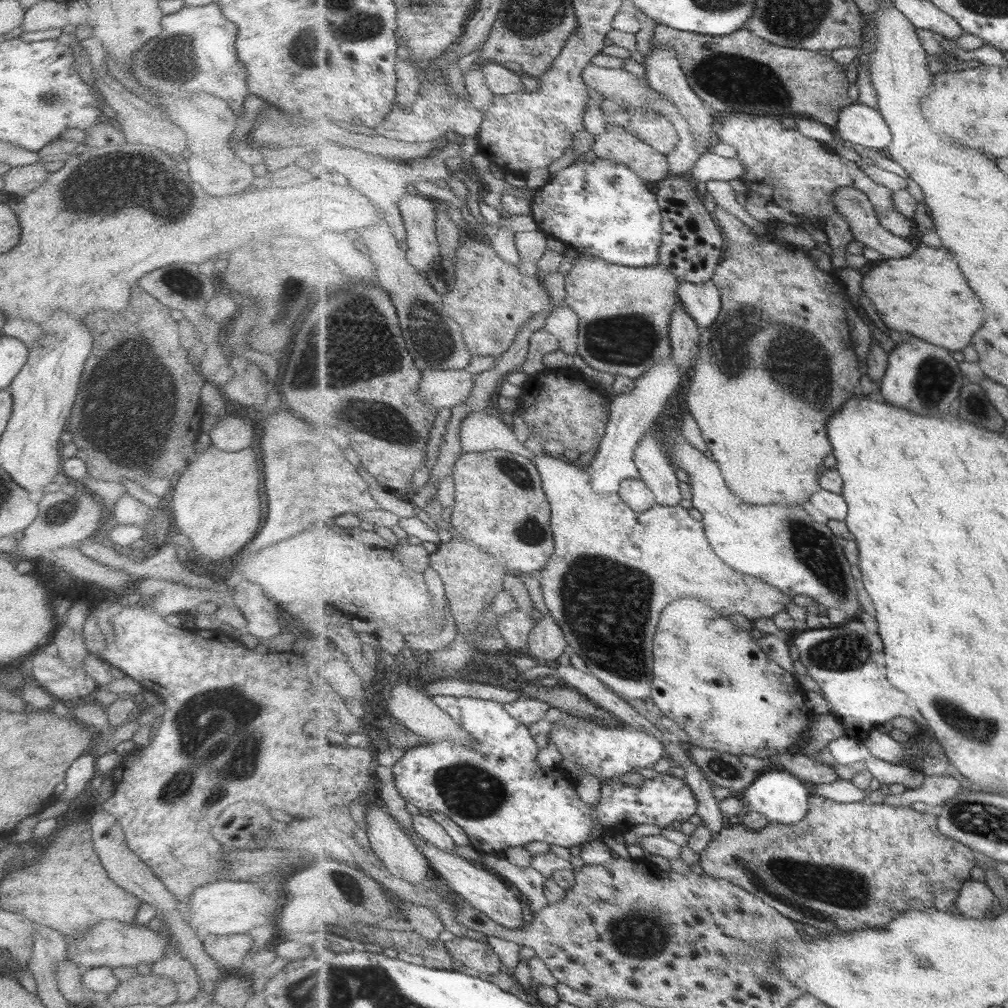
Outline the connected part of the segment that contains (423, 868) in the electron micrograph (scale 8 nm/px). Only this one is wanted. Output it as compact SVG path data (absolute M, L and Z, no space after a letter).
M370 805L367 811L366 824L371 848L396 877L412 883L428 879L427 874L429 874L429 867L431 867L429 859L417 845L413 844L406 830L399 825L399 822L389 812Z

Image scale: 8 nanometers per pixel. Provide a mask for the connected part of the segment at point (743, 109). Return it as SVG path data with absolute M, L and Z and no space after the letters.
M658 24L653 45L677 51L691 88L710 109L722 115L729 112L775 118L808 117L834 129L841 111L855 102L849 96L851 84L847 80L845 65L835 62L831 55L782 47L747 28L732 35L711 36Z

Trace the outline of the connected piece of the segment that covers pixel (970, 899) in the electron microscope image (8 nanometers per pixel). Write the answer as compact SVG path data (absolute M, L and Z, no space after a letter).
M969 879L957 898L957 908L961 914L976 920L985 919L993 915L993 904L997 902L991 887L985 882Z

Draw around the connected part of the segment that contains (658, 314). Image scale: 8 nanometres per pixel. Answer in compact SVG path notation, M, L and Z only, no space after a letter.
M581 254L566 274L569 305L580 318L578 352L591 368L611 375L622 374L634 382L647 374L654 366L672 358L670 324L678 303L678 288L682 280L663 265L652 267L628 267L611 264L602 258Z

